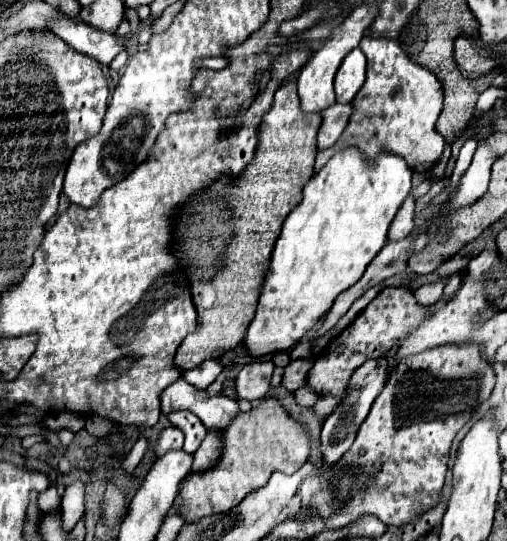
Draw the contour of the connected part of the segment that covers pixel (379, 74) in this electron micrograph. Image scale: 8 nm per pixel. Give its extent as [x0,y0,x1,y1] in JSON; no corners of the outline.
[315,36,445,172]

